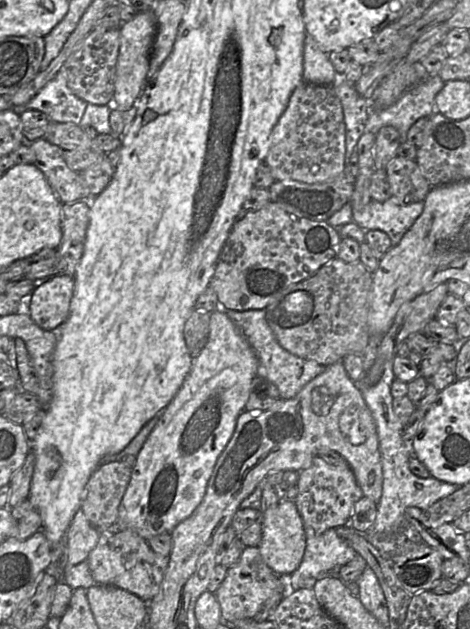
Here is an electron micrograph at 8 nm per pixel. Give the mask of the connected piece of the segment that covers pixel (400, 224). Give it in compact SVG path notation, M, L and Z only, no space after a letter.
M395 196L378 202L372 200L362 209L352 209L353 221L363 230L381 230L385 232L391 241L392 246L396 246L404 234L410 229L415 220L424 209L424 202L406 203Z

